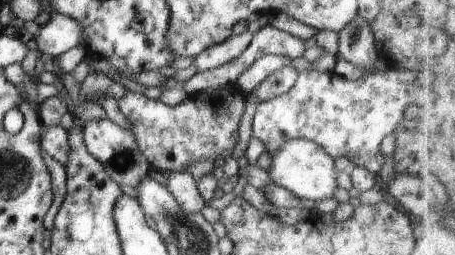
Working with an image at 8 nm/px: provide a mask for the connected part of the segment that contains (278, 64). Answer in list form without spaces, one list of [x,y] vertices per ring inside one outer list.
[[[275,54],[261,56],[251,64],[249,69],[239,75],[235,84],[244,95],[249,96],[269,74],[289,66],[290,61],[288,57]]]

